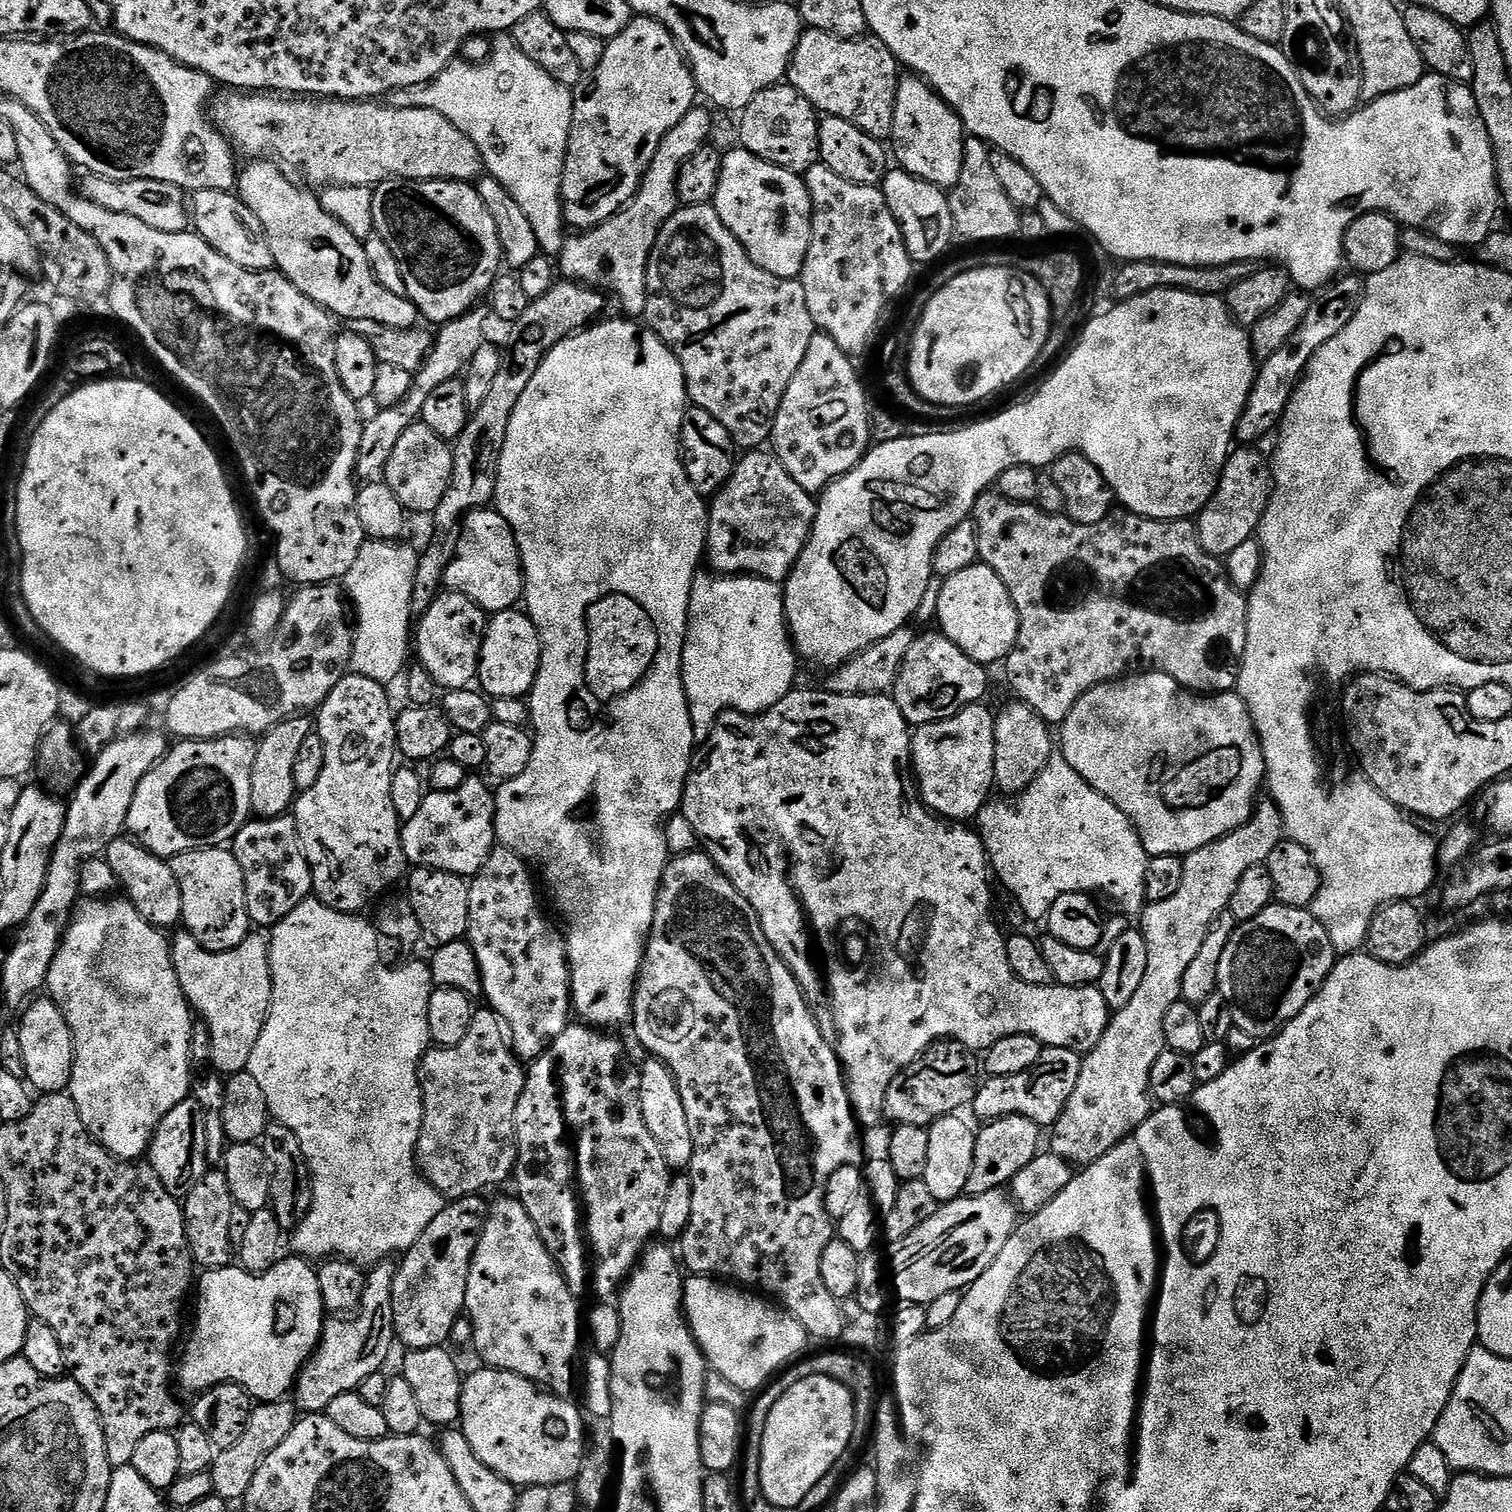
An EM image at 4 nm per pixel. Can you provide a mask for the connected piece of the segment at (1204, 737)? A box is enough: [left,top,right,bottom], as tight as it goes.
[1058,672,1266,858]

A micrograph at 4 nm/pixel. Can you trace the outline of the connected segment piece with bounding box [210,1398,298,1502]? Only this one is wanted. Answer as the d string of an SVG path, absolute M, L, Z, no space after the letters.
M291 1399L257 1403L246 1422L246 1430L242 1430L242 1438L238 1438L234 1446L216 1453L210 1469L213 1493L229 1502L243 1501L246 1490L250 1490L250 1482L254 1482L254 1474L258 1474L258 1466L262 1466L262 1458L288 1437L297 1419L298 1409Z

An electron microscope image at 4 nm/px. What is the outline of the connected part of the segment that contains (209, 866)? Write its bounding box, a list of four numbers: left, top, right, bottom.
[170,846,253,952]

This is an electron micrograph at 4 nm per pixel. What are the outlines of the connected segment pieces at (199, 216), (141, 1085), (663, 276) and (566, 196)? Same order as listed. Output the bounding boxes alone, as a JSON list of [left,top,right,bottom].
[[190,190,274,272],[46,898,194,1162],[643,204,818,450],[562,16,697,230]]

